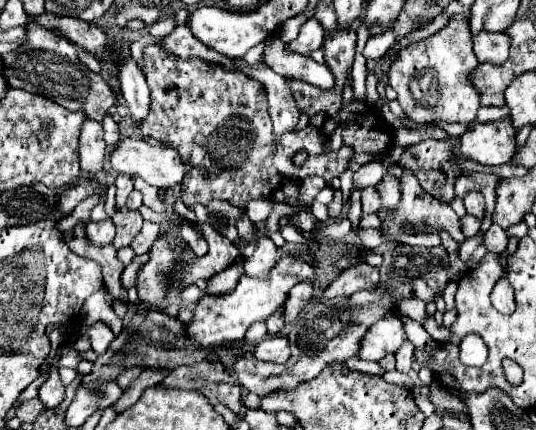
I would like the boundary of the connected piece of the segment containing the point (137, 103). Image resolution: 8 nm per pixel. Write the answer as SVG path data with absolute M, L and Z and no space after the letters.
M134 59L120 65L120 89L122 97L130 109L130 117L136 127L140 127L142 119L148 115L148 103L150 103L150 89L146 85L144 75L140 73Z

